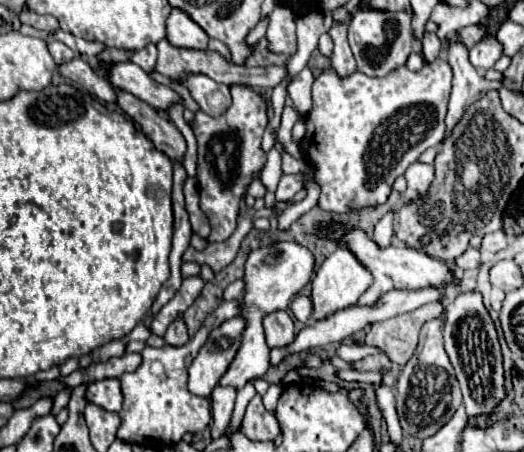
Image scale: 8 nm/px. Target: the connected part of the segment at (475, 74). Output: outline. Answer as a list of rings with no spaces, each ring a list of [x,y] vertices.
[[[455,33],[449,39],[447,47],[447,61],[453,69],[453,91],[449,99],[449,111],[445,117],[447,123],[445,137],[451,135],[451,129],[459,123],[459,117],[465,113],[465,109],[479,101],[483,93],[493,89],[491,81],[483,79],[483,75],[479,75],[479,71],[469,63],[467,51],[469,49],[463,45],[463,39],[459,37],[459,33]]]

